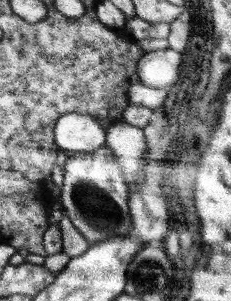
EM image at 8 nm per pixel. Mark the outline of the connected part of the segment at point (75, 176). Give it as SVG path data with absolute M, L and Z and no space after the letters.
M101 146L87 154L68 154L60 202L73 226L88 240L89 244L126 235L131 226L129 190L117 158L107 146Z

